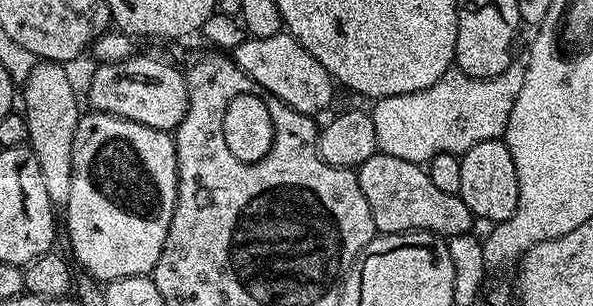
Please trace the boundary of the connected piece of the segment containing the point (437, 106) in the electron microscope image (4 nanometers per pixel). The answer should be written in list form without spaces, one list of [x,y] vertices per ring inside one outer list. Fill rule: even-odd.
[[[514,61],[498,77],[475,79],[462,70],[449,69],[430,89],[382,97],[370,107],[376,146],[385,155],[421,165],[428,165],[438,154],[459,157],[482,141],[503,136],[523,84],[524,63]]]

